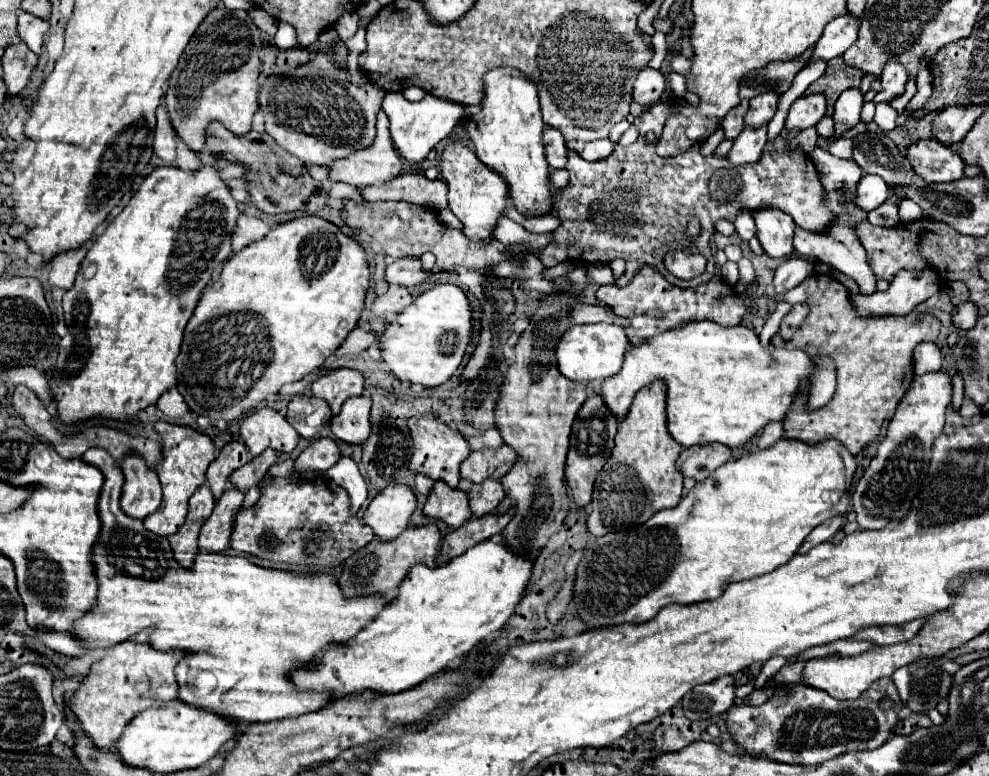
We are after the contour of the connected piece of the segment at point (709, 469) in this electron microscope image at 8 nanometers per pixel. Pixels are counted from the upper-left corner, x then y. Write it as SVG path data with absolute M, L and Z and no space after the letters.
M692 445L692 449L684 449L680 453L676 467L684 477L704 481L730 459L732 449L728 449L726 445Z

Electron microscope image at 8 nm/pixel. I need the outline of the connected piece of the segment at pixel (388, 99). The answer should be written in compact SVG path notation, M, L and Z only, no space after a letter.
M386 93L384 101L382 101L382 109L386 111L386 115L390 119L390 133L392 133L392 141L396 145L398 153L410 163L424 161L426 155L446 135L450 135L452 129L462 119L462 105L458 105L454 101L446 101L446 99L440 99L440 97L434 97L434 95L426 95L422 101L410 103L410 101L404 99L402 93Z

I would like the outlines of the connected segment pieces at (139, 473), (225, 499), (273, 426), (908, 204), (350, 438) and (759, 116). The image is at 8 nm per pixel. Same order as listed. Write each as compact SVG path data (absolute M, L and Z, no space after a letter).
M128 453L120 463L126 483L122 489L120 507L126 515L144 519L154 513L162 503L162 485L156 477L154 469L146 465L146 461L136 455Z
M236 487L224 491L224 495L216 501L212 515L202 525L200 539L198 539L198 547L202 551L218 553L218 551L224 551L228 547L234 517L240 511L242 501L244 501L244 491L240 491Z
M262 407L240 423L240 437L252 457L272 447L276 451L292 451L298 445L298 433L276 409Z
M902 199L900 203L898 203L898 213L900 213L900 219L906 223L906 221L916 221L916 219L920 219L922 217L922 209L914 203L914 201L910 201L910 199Z
M368 395L348 399L330 421L332 433L346 443L364 443L370 435L370 405L372 399Z
M768 89L764 95L756 95L754 99L750 99L750 109L744 117L746 121L746 127L760 127L760 125L766 125L774 113L776 113L776 107L778 107L778 93L774 89Z

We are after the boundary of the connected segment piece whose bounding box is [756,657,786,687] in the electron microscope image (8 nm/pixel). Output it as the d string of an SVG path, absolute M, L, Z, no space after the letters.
M772 657L772 659L768 659L768 661L762 665L762 669L760 669L760 675L758 675L758 679L756 679L756 687L764 687L766 681L768 681L772 675L776 675L784 665L786 665L786 659L784 659L784 657Z

